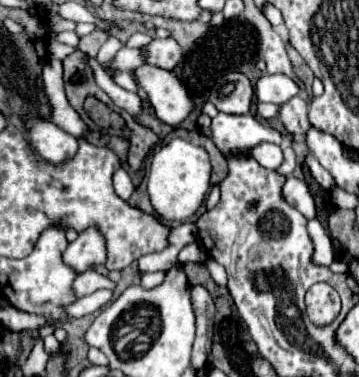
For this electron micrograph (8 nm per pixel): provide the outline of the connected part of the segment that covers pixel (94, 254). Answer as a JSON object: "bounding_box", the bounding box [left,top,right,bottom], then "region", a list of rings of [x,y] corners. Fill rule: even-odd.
{"bounding_box":[64,227,106,271],"region":[[[98,227],[84,229],[76,241],[72,241],[64,253],[64,263],[76,267],[76,271],[86,271],[90,265],[106,263],[106,239]]]}

